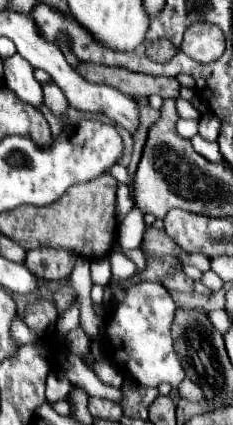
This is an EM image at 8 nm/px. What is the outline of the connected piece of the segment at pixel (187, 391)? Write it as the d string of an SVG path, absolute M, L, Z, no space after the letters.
M185 379L181 385L179 385L179 395L187 401L195 401L195 403L201 403L201 397L203 397L203 391L199 391L199 387L195 383L191 383L191 379Z

